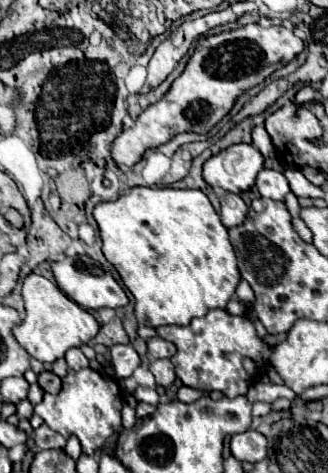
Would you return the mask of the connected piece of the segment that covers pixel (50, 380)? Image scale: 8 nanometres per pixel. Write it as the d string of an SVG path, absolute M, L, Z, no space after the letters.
M42 371L42 373L38 375L38 383L40 383L40 387L42 387L46 393L60 393L60 389L62 389L60 377L54 375L54 373L50 373L50 371Z

